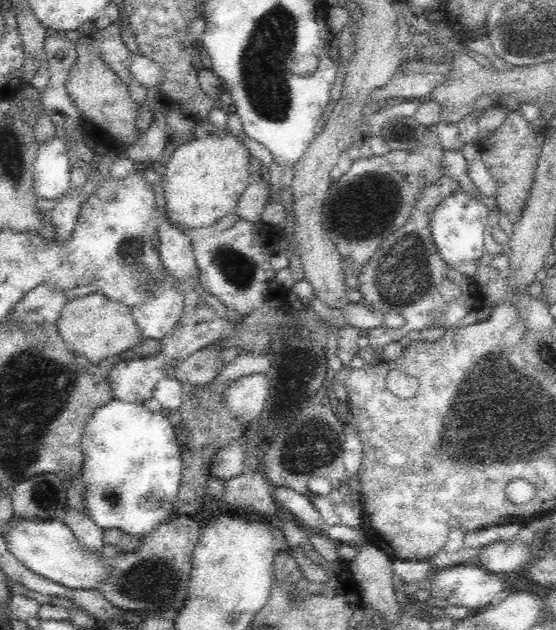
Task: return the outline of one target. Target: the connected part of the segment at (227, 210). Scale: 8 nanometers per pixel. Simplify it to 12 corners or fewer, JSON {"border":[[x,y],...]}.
{"border":[[241,138],[186,140],[159,176],[163,213],[215,229],[252,180]]}

